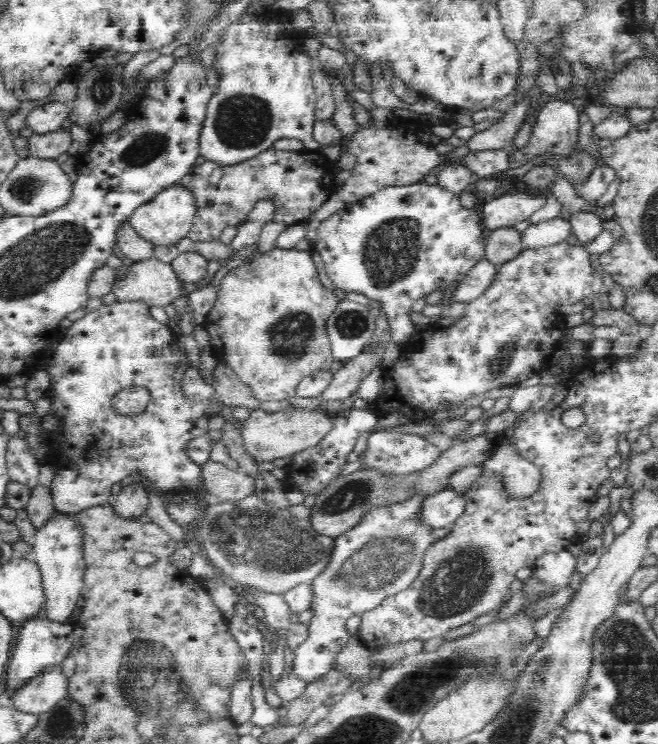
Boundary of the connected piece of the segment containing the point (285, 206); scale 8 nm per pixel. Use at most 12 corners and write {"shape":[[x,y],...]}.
{"shape":[[273,146],[180,178],[196,195],[187,237],[216,242],[254,203],[310,219],[335,187],[321,152]]}

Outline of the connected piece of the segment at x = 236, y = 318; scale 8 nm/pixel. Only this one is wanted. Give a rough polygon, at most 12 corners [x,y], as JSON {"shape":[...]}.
{"shape":[[309,251],[220,280],[210,344],[259,404],[335,360]]}

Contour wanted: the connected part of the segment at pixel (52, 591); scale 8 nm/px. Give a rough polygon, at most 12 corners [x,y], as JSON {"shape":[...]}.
{"shape":[[54,510],[34,535],[31,558],[48,605],[68,623],[87,566],[84,523]]}

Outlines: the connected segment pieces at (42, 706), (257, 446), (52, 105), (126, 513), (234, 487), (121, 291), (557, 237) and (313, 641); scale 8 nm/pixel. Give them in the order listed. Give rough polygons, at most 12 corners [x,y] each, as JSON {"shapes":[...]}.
{"shapes":[[[54,663],[11,699],[40,715],[69,697],[69,678]],[[252,411],[244,444],[259,463],[316,446],[340,413]],[[52,100],[34,107],[27,125],[34,133],[60,129],[73,102]],[[143,486],[123,488],[110,507],[122,520],[146,518]],[[202,464],[216,503],[235,504],[255,494],[254,480],[224,464]],[[133,260],[112,290],[117,299],[172,304],[182,283],[170,263]],[[561,217],[520,230],[527,250],[564,242],[572,229]],[[424,497],[376,508],[336,537],[312,582],[308,636],[290,674],[335,670],[346,620],[418,575],[434,542]]]}

